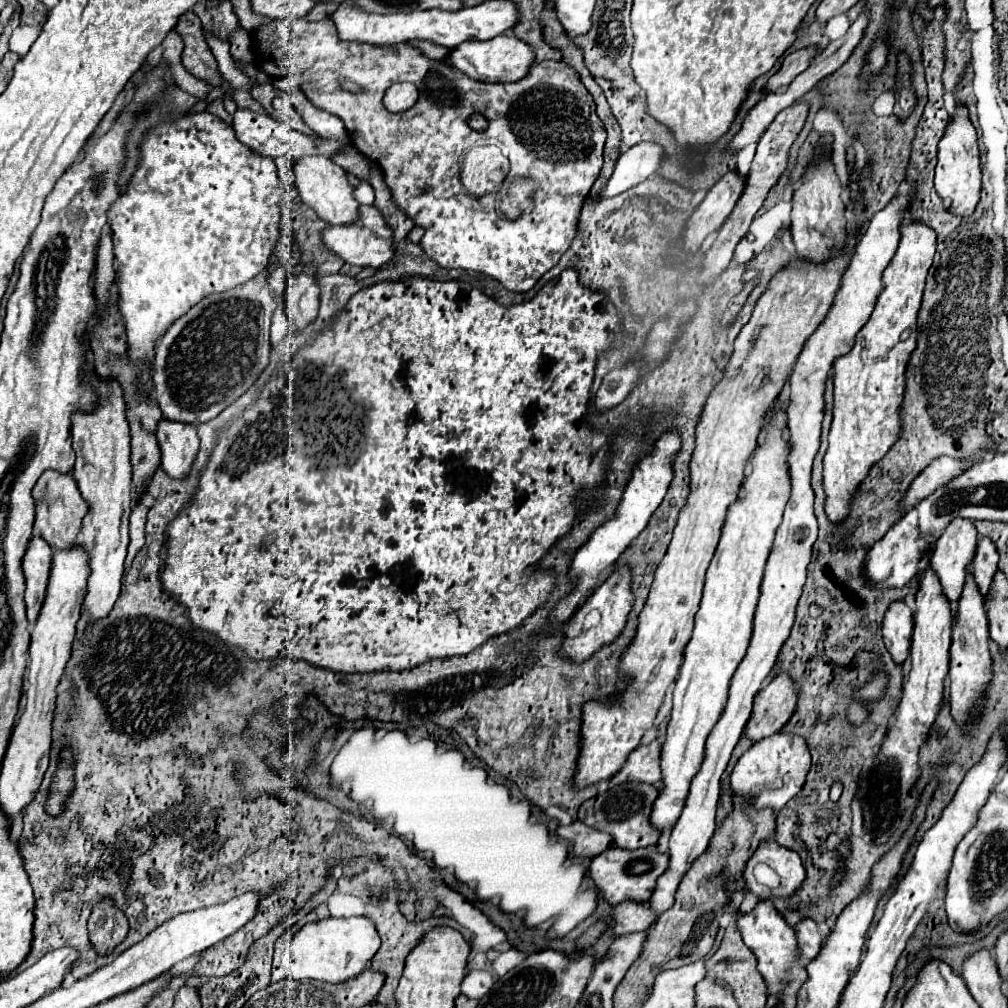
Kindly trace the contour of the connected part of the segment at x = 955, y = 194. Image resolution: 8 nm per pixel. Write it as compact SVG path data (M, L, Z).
M957 104L957 114L949 122L945 136L939 142L939 162L935 168L935 190L943 200L951 200L947 210L959 216L971 216L981 196L981 160L977 132L967 118L967 108Z

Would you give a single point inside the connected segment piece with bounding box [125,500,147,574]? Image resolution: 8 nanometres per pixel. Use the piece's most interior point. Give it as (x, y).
(137, 525)

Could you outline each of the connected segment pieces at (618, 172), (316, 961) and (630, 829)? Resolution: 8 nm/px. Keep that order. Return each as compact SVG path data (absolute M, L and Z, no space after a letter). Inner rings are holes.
M641 142L633 148L629 148L627 152L623 152L615 164L613 176L609 178L609 182L603 188L601 198L617 196L617 194L637 186L639 182L647 180L649 176L653 176L657 172L657 168L661 166L661 156L663 156L661 146L653 144L653 142Z
M325 918L319 922L311 922L303 926L293 942L287 946L287 950L281 956L283 970L295 978L311 978L311 980L323 980L329 984L341 984L349 978L359 976L373 956L379 950L379 934L375 930L375 924L369 918Z
M625 782L617 788L611 788L587 802L579 808L579 820L585 822L591 828L597 828L601 832L607 832L613 836L613 844L625 850L635 850L643 846L655 846L661 838L659 830L655 830L649 822L651 806L655 798L659 796L659 790L645 782Z

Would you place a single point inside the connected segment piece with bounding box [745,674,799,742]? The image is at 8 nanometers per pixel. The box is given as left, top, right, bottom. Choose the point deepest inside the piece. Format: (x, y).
(774, 705)

